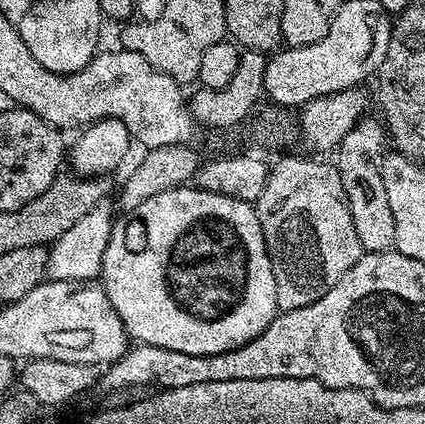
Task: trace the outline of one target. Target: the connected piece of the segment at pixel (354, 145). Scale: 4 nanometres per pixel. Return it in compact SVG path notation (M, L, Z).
M361 121L342 139L334 154L336 171L342 176L342 188L346 192L346 200L350 204L350 216L354 216L354 232L358 232L358 240L362 248L370 254L391 250L395 247L394 240L394 212L390 212L390 200L386 200L386 184L382 184L382 172L380 171L380 159L386 153L386 130L383 125Z

